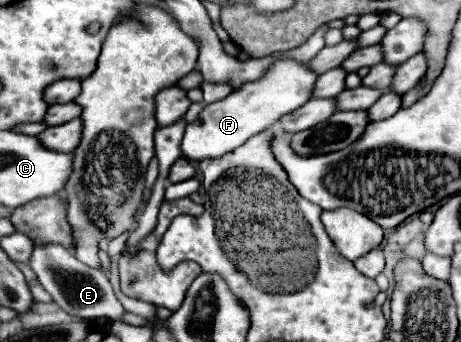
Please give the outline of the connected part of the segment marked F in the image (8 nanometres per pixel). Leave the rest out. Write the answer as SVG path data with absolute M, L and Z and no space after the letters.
M288 59L276 61L260 81L246 83L240 91L230 93L226 99L206 105L198 115L200 119L186 125L186 133L182 139L182 155L188 161L202 161L222 157L234 151L236 147L244 145L252 135L276 125L282 115L302 107L312 97L314 81L316 73L312 73L306 65Z

